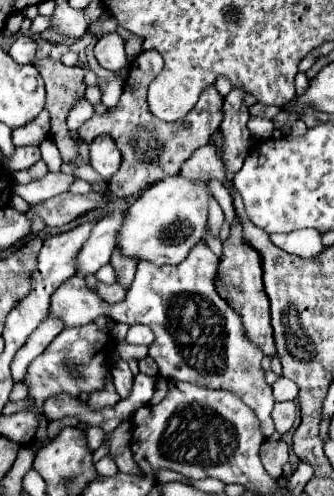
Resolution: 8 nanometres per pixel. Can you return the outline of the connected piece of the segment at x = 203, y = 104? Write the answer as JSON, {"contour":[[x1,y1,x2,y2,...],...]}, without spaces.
{"contour":[[154,50,142,52,130,66,130,76,124,84,124,94,122,94,120,102,102,116,94,114,90,120,86,120,78,128,78,140,86,142,86,144,92,144,94,138,98,138,98,136,110,136,116,142,116,146,122,154,122,164,120,164,116,178,112,178,108,182,108,188,118,198,136,196,140,190,146,190,148,186,156,184,158,180,176,176,180,172,182,162,188,160,194,150,198,150,200,146,206,146,210,142,212,134,220,128,222,98,214,86,206,88,200,94,200,100,196,102,194,110,190,110,184,120,158,122,154,118,154,114,150,112,150,108,146,104,146,90,148,90,148,84,160,74,162,68,164,68,164,60,158,52,154,52]]}

